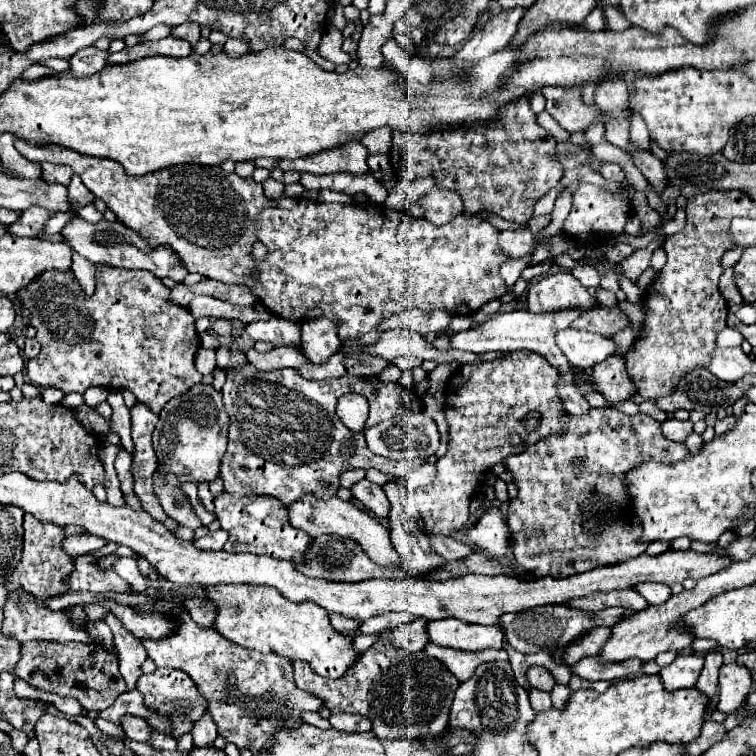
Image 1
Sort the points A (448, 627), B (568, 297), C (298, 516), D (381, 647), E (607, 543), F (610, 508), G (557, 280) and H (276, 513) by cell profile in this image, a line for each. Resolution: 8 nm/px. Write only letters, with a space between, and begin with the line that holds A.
A
B G
C
D
E F
H

